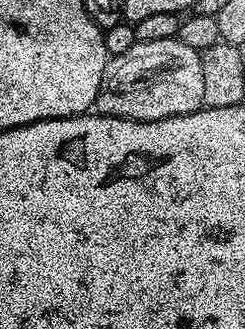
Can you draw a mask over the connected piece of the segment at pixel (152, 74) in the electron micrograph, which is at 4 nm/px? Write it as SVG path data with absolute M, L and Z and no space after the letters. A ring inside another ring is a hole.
M179 38L136 42L133 49L124 55L112 55L105 65L105 73L101 77L101 89L95 98L94 110L101 115L132 119L138 123L161 121L165 117L177 117L197 113L204 108L205 92L201 74L201 54L189 49Z

